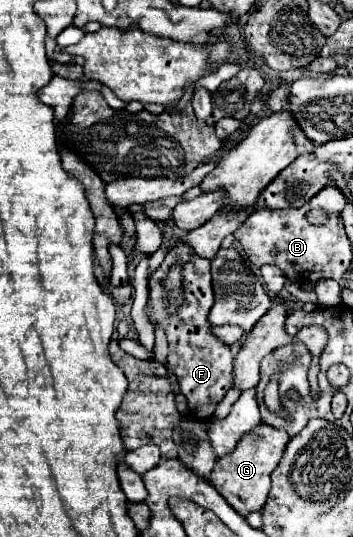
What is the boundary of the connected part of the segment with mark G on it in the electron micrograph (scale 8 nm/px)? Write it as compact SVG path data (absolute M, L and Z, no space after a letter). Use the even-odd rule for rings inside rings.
M261 423L251 433L241 437L241 441L237 443L235 451L229 457L219 459L217 465L213 467L213 481L211 481L213 487L243 517L247 517L253 511L261 511L265 507L265 501L269 497L269 487L271 487L269 475L277 467L287 441L289 441L289 435L285 433L285 429L273 429L265 423Z

